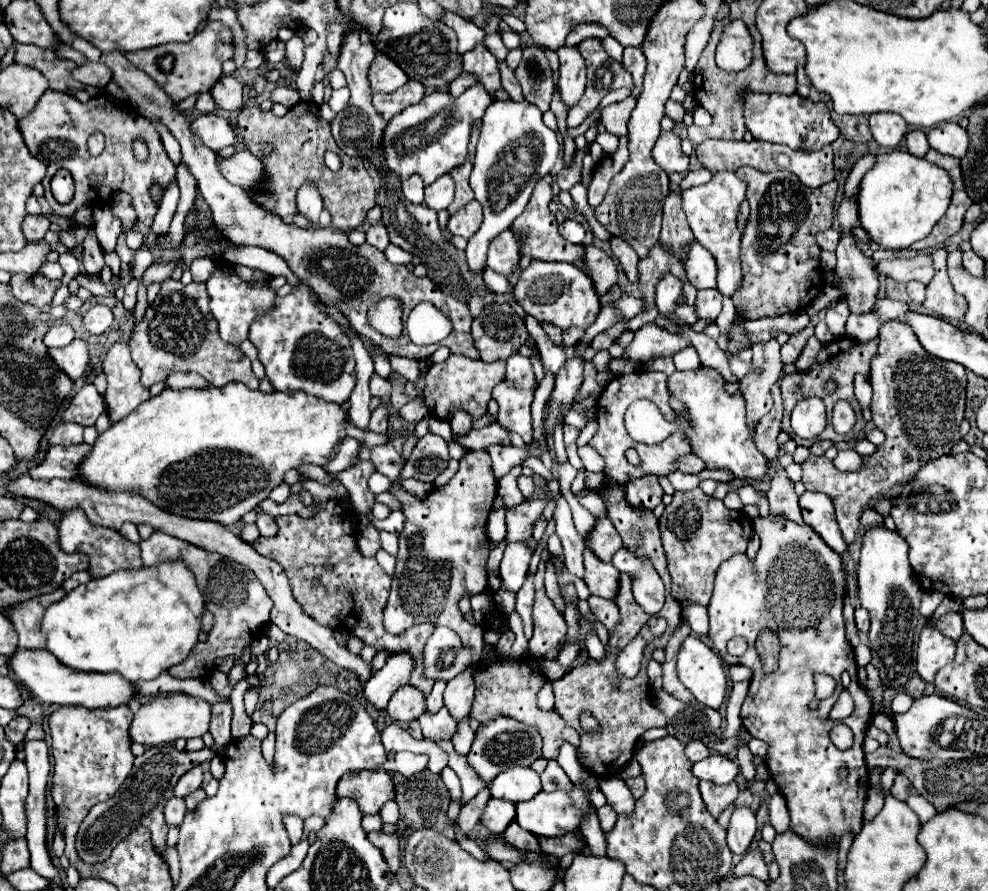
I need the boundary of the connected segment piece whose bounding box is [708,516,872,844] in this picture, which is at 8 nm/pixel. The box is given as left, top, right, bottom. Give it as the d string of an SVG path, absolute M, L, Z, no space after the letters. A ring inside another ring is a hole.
M758 516L754 530L762 542L756 560L752 562L746 554L736 554L718 568L708 606L710 640L728 664L744 664L754 672L748 696L742 704L742 724L754 738L770 746L766 766L788 800L790 830L810 844L840 844L844 834L852 832L856 836L864 824L862 806L870 788L870 776L864 762L862 740L872 718L872 704L856 676L854 650L844 636L842 602L846 576L842 558L826 546L810 526L786 522L778 516ZM762 628L774 630L782 644L780 666L772 674L764 674L754 648ZM734 636L748 638L748 650L740 658L726 652L726 644ZM816 672L832 676L836 690L830 698L820 700L816 710L810 710L808 704L816 696ZM842 672L850 672L852 676L848 690L854 698L852 716L842 720L854 732L854 744L848 750L838 750L828 736L832 726L838 724L828 712L842 692ZM842 768L848 770L846 778L840 776Z

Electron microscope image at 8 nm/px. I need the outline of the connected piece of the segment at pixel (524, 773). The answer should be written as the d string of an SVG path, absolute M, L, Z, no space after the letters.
M514 766L508 772L502 772L492 782L492 798L502 798L510 802L524 802L534 798L542 786L540 776L526 766Z

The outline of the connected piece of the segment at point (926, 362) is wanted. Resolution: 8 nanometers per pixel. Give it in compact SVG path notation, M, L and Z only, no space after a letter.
M900 320L884 322L878 330L878 352L870 362L870 384L874 390L870 402L872 422L884 432L884 444L876 446L872 456L864 456L866 464L854 472L836 470L826 456L810 456L800 464L806 490L830 496L848 546L860 534L862 512L874 508L880 498L898 498L922 464L950 454L952 446L960 442L960 422L964 420L966 368L926 354L912 328Z

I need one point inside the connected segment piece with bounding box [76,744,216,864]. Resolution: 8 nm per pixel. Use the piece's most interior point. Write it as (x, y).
(139, 802)

